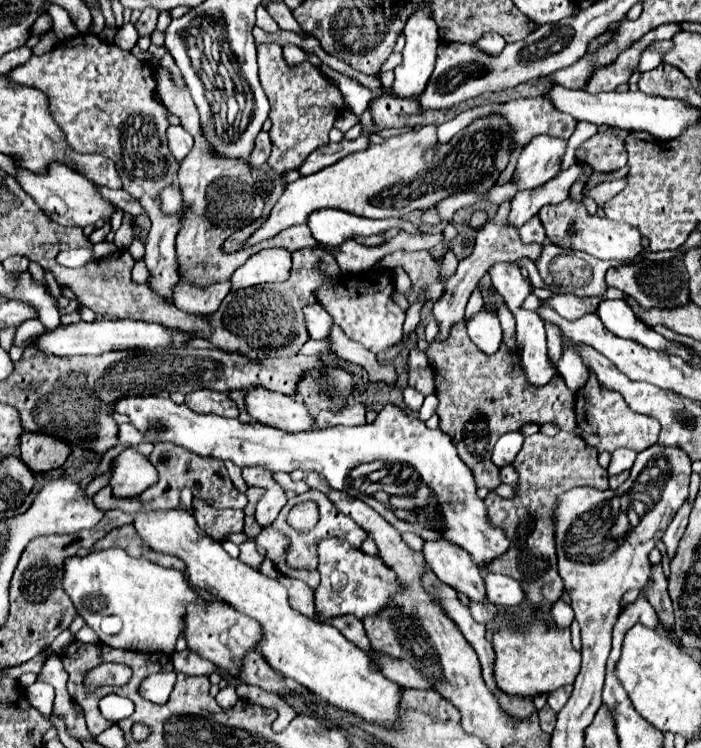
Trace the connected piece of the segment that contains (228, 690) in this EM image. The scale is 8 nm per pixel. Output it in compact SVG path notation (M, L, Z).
M225 686L219 694L217 694L217 704L221 706L221 708L231 708L231 706L235 706L235 702L237 702L237 694L235 694L235 686Z

